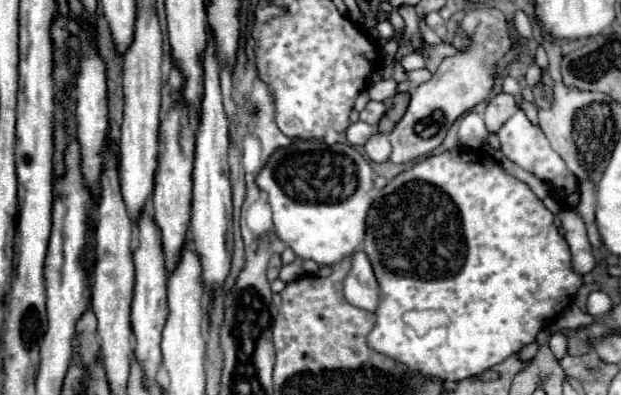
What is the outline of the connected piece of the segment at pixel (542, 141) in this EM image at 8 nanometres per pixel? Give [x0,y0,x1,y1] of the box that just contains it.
[496,110,580,210]

